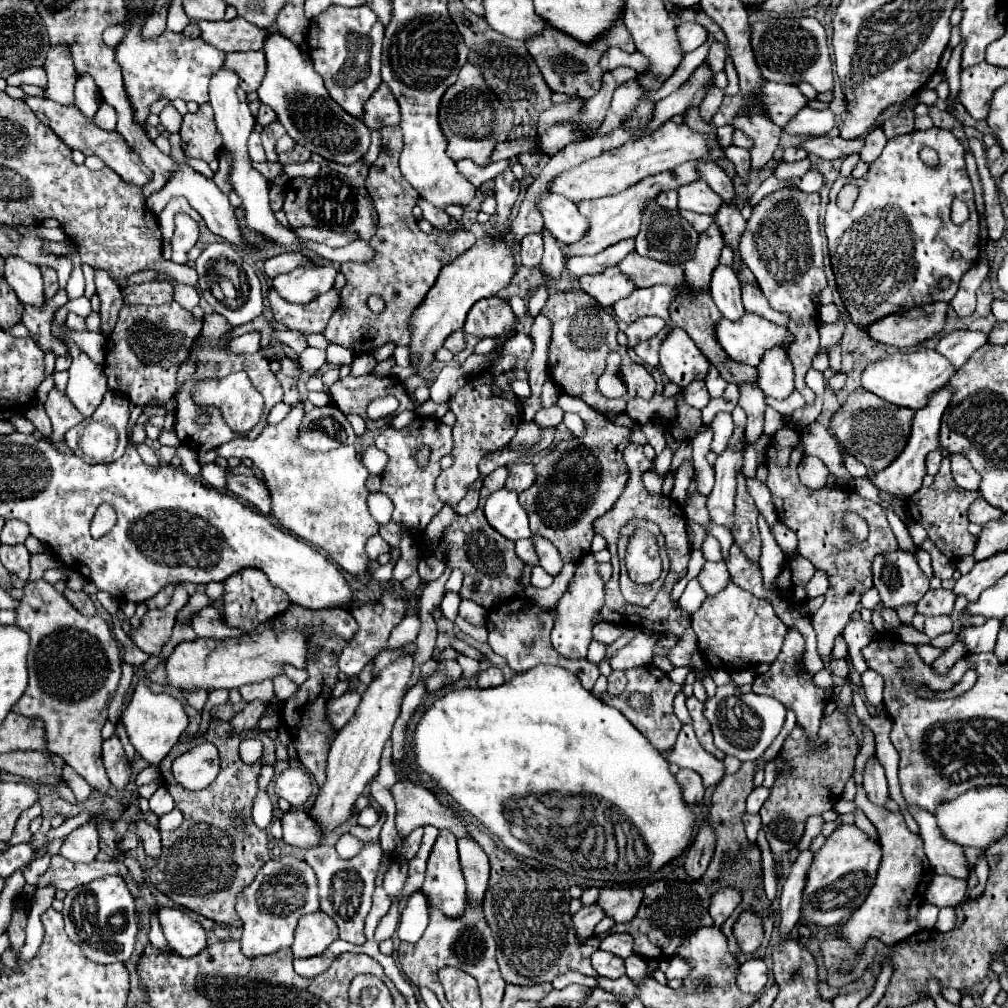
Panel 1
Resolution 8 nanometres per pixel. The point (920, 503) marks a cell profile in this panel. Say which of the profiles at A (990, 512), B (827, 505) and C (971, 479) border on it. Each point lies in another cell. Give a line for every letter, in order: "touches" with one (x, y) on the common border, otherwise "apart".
A: touches (969, 508)
B: apart
C: touches (954, 479)

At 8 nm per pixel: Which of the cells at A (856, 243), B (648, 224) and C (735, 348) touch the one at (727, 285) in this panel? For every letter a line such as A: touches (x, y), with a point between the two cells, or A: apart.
A: apart
B: apart
C: touches (732, 319)

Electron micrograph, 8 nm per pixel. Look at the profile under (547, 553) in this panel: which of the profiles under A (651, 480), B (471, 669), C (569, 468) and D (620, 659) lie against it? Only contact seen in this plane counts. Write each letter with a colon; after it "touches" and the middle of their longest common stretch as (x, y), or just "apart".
A: apart
B: apart
C: touches (553, 545)
D: apart

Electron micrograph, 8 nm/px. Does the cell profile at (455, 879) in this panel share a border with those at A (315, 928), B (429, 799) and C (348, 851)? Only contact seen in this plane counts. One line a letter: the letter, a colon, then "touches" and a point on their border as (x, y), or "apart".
A: apart
B: touches (449, 831)
C: apart

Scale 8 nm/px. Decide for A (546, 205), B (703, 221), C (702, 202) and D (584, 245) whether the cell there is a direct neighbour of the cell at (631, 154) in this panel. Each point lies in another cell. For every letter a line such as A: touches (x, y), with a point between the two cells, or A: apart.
A: touches (563, 195)
B: apart
C: apart
D: touches (638, 181)

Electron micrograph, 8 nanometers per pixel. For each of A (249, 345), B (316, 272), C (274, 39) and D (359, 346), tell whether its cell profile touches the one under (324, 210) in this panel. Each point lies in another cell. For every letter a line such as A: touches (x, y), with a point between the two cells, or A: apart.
A: apart
B: apart
C: touches (334, 161)
D: touches (372, 202)

